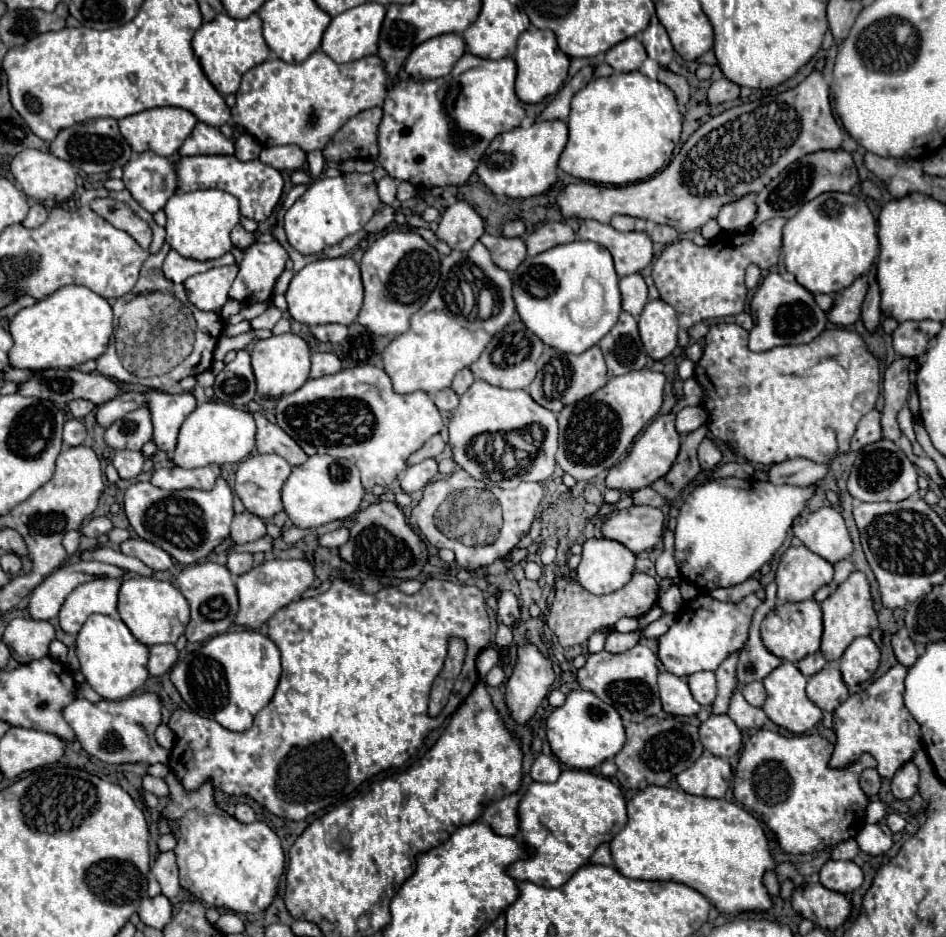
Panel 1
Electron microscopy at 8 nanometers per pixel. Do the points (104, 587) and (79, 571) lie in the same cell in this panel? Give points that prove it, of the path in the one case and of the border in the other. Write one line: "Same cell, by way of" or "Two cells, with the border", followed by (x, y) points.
Two cells, with the border (58, 617), (66, 598), (80, 584), (101, 577), (119, 578), (122, 580)

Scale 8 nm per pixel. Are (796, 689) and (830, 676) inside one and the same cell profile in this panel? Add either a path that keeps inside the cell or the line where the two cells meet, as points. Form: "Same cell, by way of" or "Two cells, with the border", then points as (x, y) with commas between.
Two cells, with the border (808, 678), (806, 688), (807, 697), (812, 702), (814, 702), (814, 704), (818, 706), (819, 709), (822, 709), (823, 713)

